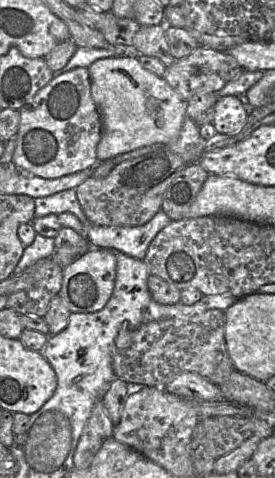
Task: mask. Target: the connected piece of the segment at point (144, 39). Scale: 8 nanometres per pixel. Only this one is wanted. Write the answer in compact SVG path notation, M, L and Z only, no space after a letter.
M164 25L141 26L134 38L134 47L140 55L157 58L166 68L176 62L169 52Z

